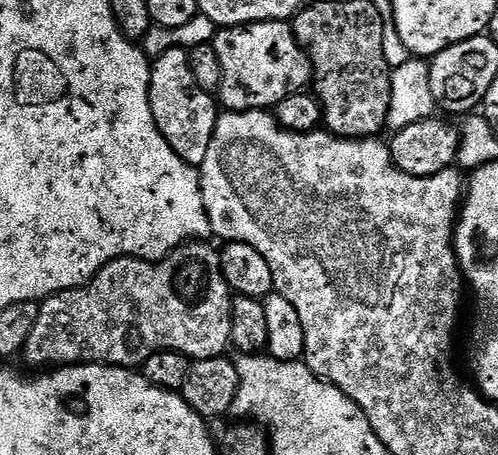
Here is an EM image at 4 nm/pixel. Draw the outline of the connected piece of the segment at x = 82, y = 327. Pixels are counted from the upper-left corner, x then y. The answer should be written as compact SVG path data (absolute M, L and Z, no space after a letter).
M204 240L186 242L157 262L116 258L102 267L85 286L63 290L61 294L43 299L39 303L38 321L30 332L30 340L26 340L22 358L32 366L40 366L36 368L85 364L140 368L147 358L154 356L154 352L163 350L185 354L189 360L221 357L232 341L230 312L234 295L226 284L226 276L222 276L220 250L208 244Z

